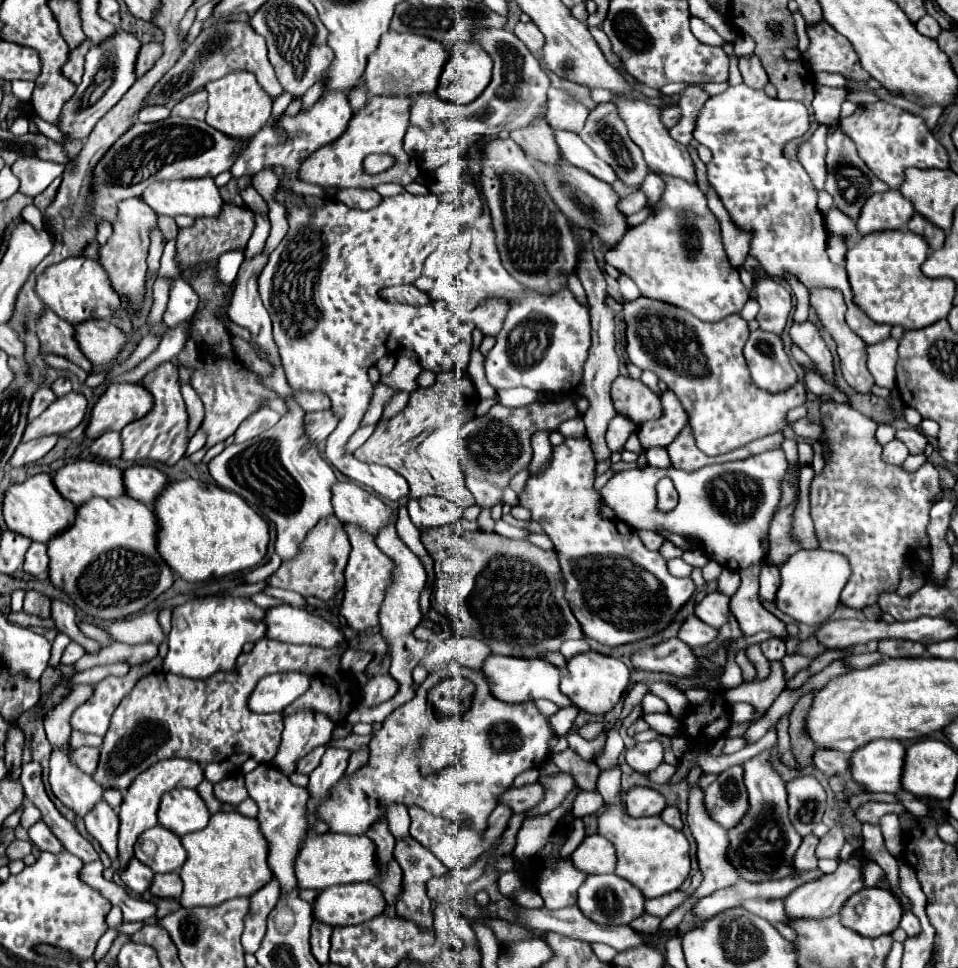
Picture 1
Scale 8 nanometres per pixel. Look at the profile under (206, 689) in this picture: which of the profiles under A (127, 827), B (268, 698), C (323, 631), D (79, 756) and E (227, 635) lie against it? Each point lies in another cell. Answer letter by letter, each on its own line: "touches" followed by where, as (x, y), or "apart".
A: touches (163, 759)
B: touches (257, 683)
C: touches (300, 643)
D: touches (97, 762)
E: touches (191, 678)

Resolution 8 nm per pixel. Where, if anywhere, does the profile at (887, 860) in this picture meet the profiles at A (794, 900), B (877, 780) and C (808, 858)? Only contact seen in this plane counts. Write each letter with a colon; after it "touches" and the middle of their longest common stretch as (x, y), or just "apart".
A: touches (864, 852)
B: apart
C: apart

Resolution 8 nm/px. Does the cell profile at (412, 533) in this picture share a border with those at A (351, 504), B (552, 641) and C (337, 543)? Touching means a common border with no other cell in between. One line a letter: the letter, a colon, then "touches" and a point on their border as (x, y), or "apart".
A: touches (396, 518)
B: touches (430, 558)
C: apart

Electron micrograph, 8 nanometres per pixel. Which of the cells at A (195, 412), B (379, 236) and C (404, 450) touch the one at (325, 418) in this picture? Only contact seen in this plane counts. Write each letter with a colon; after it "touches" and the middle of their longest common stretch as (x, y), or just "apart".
A: apart
B: touches (337, 424)
C: apart

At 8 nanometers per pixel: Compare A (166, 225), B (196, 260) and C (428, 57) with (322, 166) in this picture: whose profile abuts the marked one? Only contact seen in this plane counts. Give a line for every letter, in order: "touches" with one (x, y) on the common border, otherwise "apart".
A: apart
B: apart
C: touches (391, 96)

